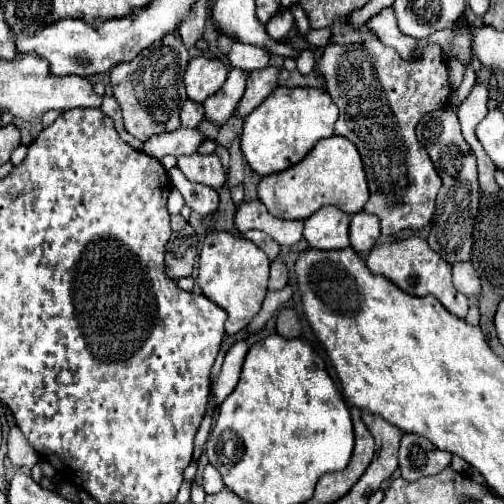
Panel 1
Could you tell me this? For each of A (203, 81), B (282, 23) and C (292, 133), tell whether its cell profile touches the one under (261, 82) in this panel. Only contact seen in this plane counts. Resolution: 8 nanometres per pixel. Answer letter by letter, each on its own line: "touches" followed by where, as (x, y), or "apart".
A: apart
B: apart
C: touches (262, 100)

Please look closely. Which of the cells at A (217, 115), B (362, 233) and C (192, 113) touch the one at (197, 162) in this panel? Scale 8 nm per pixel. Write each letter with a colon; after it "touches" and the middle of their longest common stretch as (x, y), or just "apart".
A: apart
B: apart
C: apart

